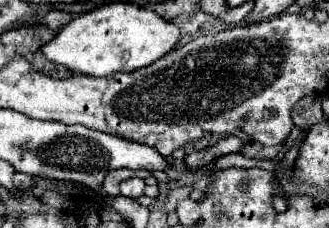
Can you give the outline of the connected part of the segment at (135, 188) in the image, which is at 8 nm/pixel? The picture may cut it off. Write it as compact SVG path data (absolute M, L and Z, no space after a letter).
M139 177L127 179L127 181L123 181L123 183L119 185L121 195L125 195L125 197L141 197L141 195L143 195L143 187L145 187L145 183L143 183L143 179L139 179Z

